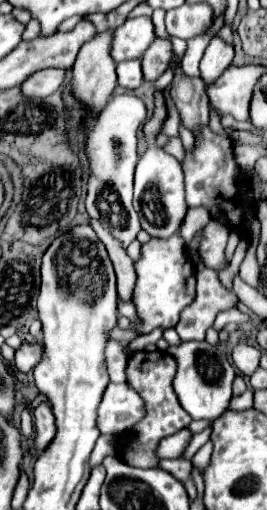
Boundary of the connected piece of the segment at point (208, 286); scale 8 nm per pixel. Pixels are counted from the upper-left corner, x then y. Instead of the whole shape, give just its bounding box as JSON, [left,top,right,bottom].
[174,230,238,340]

